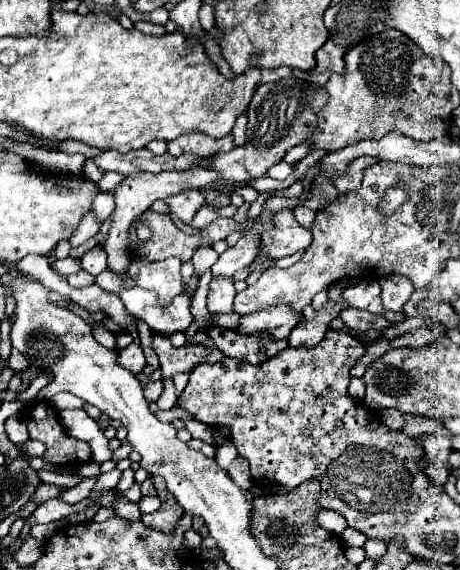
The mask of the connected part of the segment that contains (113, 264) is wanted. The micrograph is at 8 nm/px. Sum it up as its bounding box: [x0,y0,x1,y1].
[106,167,220,273]

